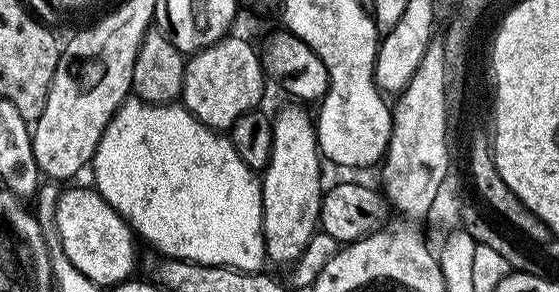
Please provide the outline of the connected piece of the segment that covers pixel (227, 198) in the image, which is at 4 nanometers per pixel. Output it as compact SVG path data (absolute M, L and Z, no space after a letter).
M135 95L129 96L119 111L110 119L96 148L96 154L91 159L90 173L96 176L96 182L94 182L96 192L104 196L106 203L110 203L110 207L118 210L121 217L141 238L144 236L157 249L157 254L177 257L180 261L193 261L199 265L224 265L228 269L241 269L244 273L258 273L265 268L264 216L262 215L262 191L260 190L262 181L257 170L244 162L242 155L238 155L238 151L234 151L232 142L227 136L206 127L189 109L185 109L183 104L153 103L142 101Z

